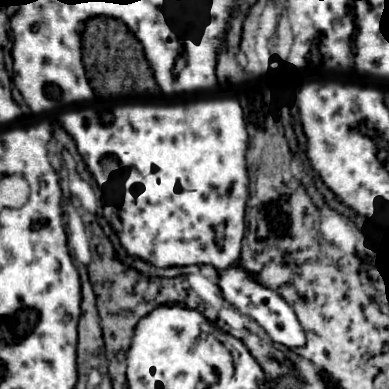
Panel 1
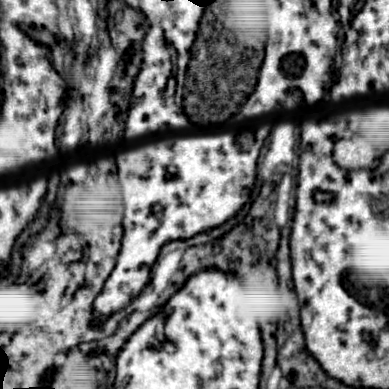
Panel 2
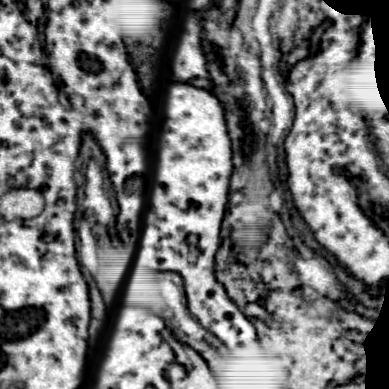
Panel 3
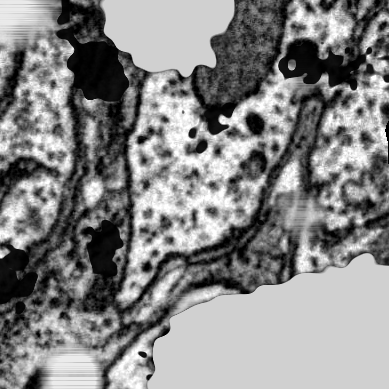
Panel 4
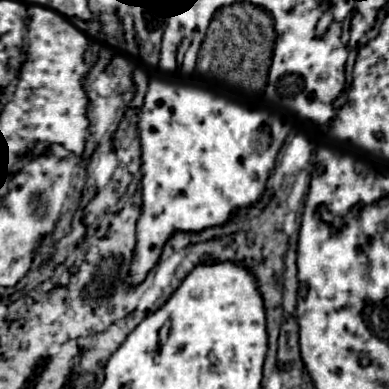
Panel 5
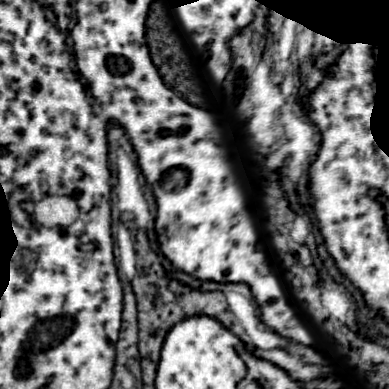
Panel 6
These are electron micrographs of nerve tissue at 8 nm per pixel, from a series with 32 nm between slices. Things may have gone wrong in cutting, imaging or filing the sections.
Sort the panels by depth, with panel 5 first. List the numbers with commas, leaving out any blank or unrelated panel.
5, 4, 2, 6, 3, 1

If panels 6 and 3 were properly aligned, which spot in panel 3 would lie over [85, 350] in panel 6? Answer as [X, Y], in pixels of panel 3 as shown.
[57, 345]

